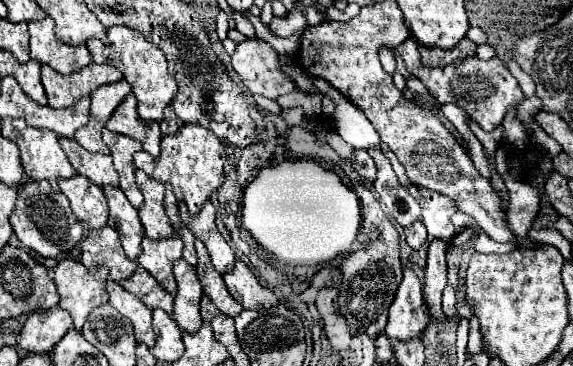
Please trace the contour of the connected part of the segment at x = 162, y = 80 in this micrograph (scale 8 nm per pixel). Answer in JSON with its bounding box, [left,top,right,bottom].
[87,27,177,121]

